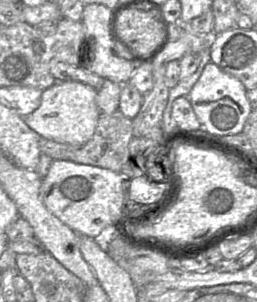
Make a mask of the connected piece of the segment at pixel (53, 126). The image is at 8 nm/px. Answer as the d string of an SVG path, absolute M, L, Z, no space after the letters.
M56 82L43 91L40 106L25 122L46 140L69 145L85 145L93 137L101 113L96 104L96 90L80 82Z

